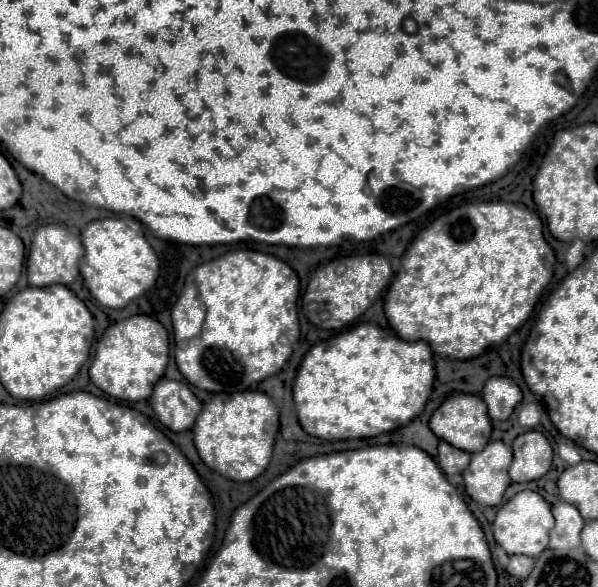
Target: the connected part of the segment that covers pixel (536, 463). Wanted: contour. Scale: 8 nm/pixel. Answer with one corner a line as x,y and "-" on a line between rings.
538,431
522,433
512,443
514,461
510,465
510,479
514,483
536,481
548,473
552,465
552,447

